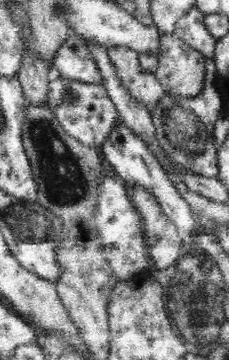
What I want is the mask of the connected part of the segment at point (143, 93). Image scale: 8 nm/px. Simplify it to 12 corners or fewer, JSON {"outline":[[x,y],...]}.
{"outline":[[108,47],[121,84],[149,111],[165,94],[155,73],[145,73],[140,54]]}

